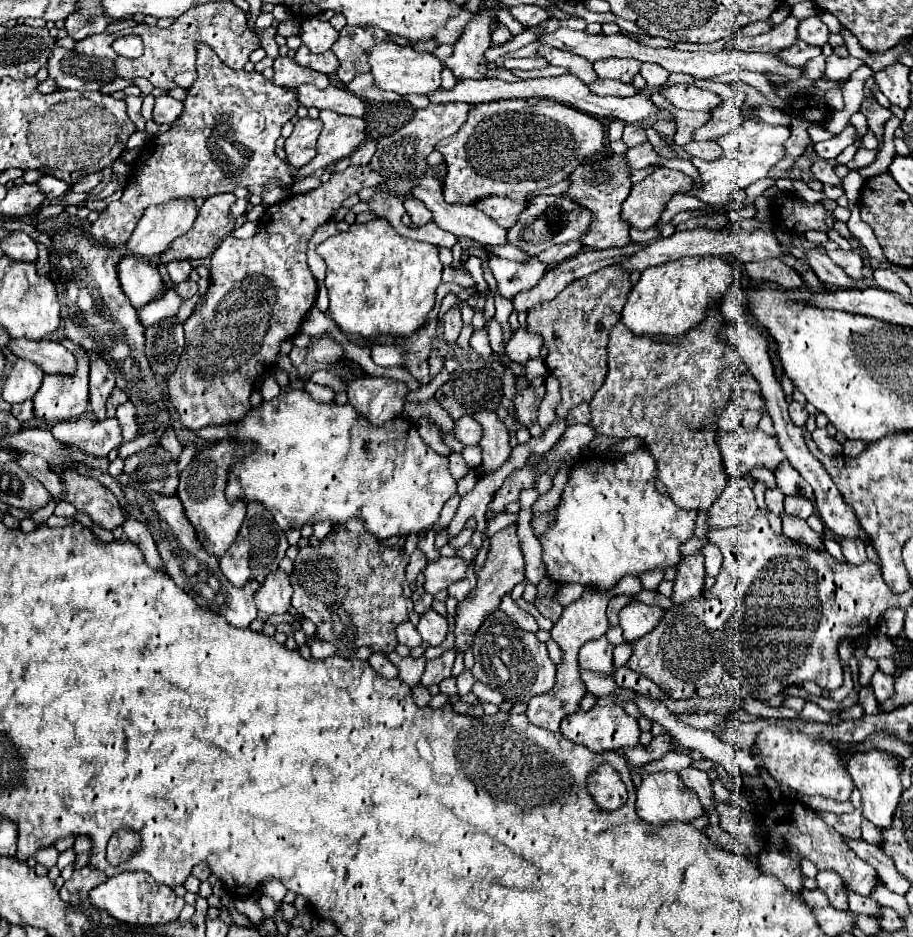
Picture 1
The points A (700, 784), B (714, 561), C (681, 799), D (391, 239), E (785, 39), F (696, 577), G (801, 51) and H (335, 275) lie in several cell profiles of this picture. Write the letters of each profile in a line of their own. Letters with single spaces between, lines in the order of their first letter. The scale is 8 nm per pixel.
A
B
C
D H
E
F
G

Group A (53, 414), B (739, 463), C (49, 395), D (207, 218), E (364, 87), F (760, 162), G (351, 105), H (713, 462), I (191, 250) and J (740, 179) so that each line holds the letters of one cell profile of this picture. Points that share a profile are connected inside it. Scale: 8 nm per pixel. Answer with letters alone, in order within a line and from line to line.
A C
B
D I
E
F J
G
H

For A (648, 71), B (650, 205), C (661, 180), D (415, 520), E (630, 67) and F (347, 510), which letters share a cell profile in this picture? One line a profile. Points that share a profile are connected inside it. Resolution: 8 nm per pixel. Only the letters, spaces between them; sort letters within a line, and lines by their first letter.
A
B C
D F
E

